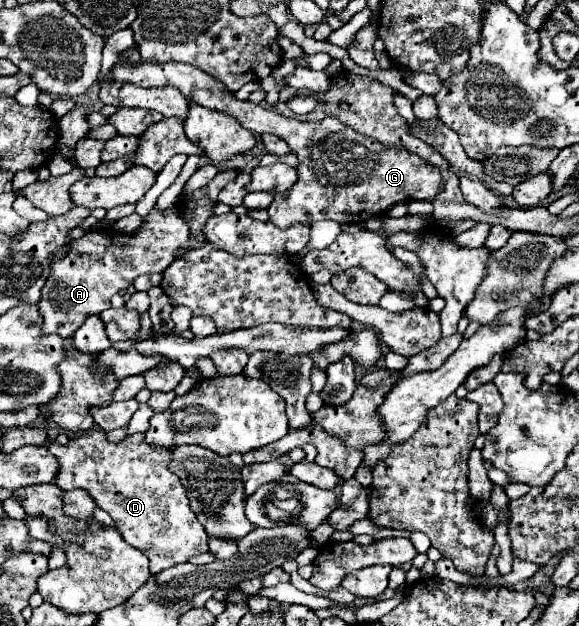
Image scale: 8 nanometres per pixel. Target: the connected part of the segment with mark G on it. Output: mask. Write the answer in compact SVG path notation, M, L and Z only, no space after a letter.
M120 57L110 69L108 81L134 83L138 87L174 85L182 91L184 97L208 109L224 111L236 117L246 129L254 133L272 133L284 139L292 153L298 155L298 181L286 193L274 195L274 201L268 207L270 221L280 229L290 229L296 223L312 225L314 221L322 219L334 219L340 223L366 221L368 217L386 213L388 207L396 203L432 201L442 181L440 173L420 157L408 153L406 149L394 151L376 139L358 135L338 117L324 117L322 121L288 119L276 111L236 99L224 89L222 83L218 83L218 79L210 77L194 65L176 61L168 61L168 65L158 65L154 61L128 63L124 57Z

